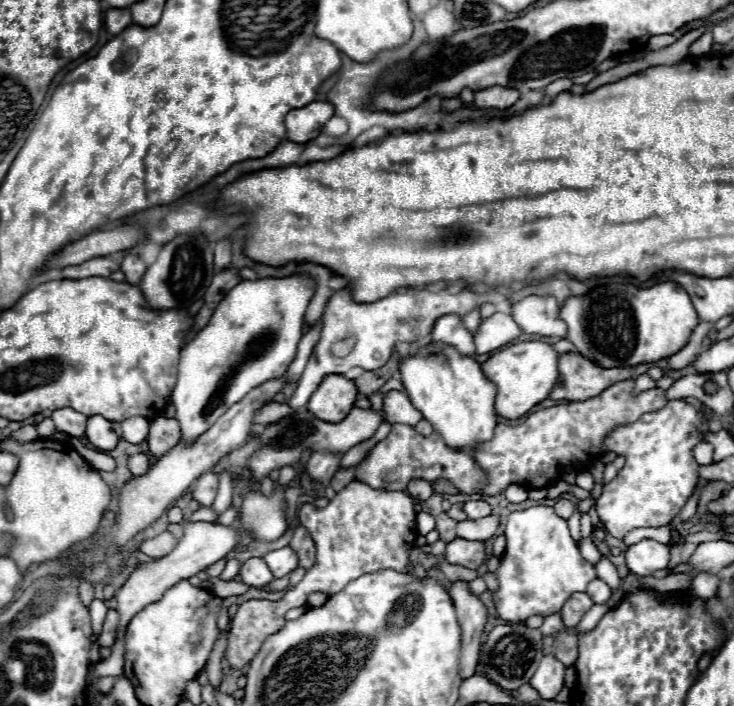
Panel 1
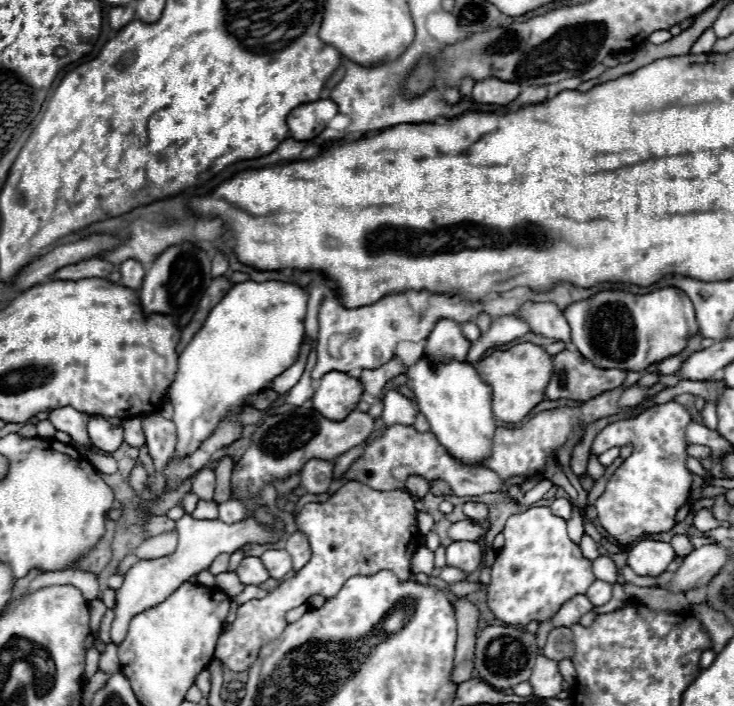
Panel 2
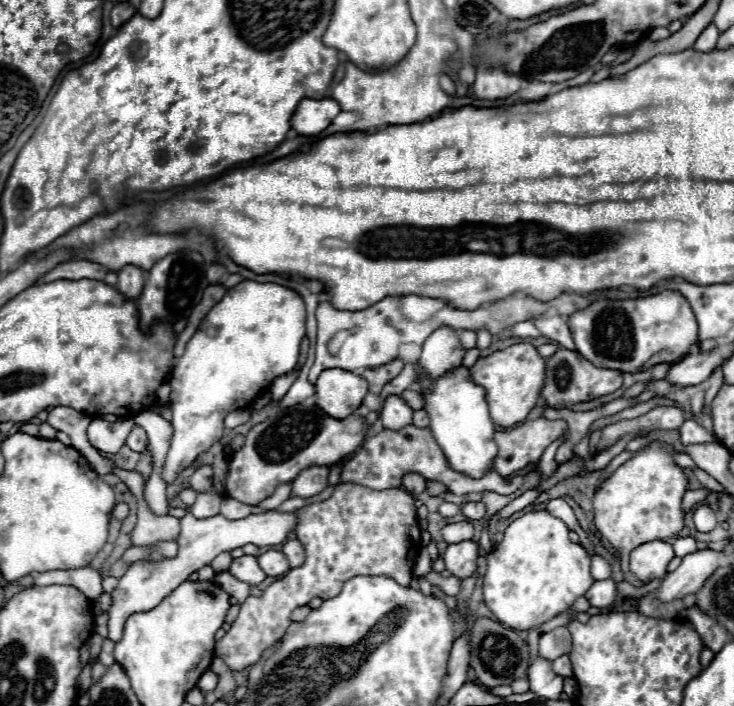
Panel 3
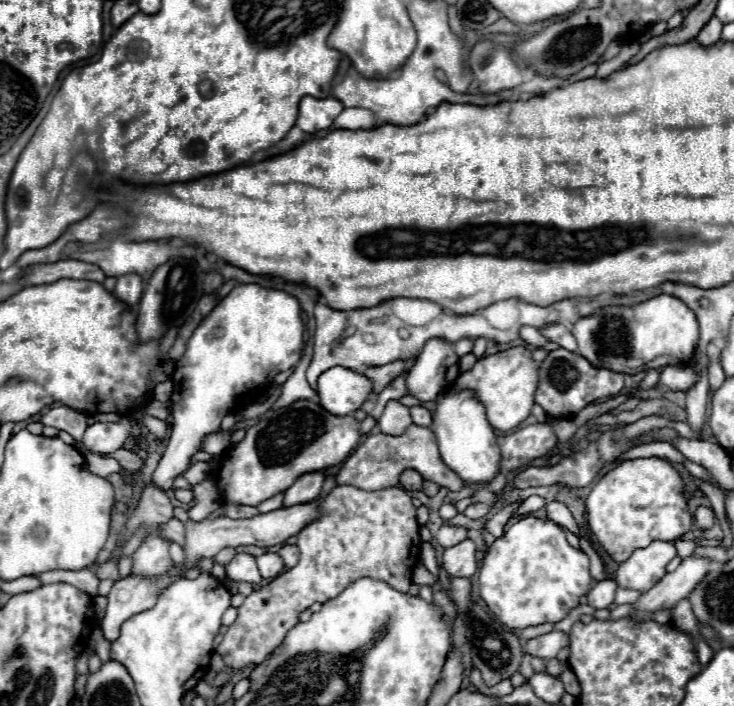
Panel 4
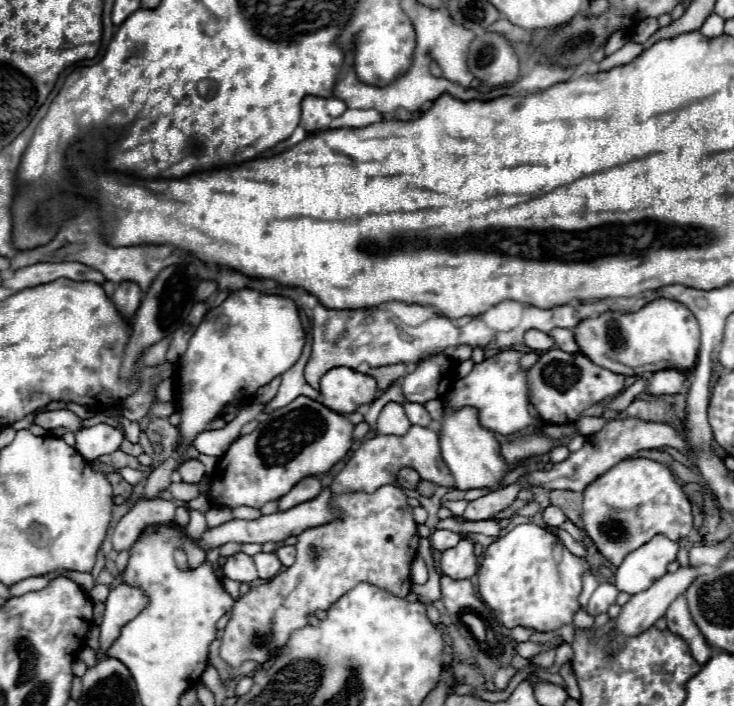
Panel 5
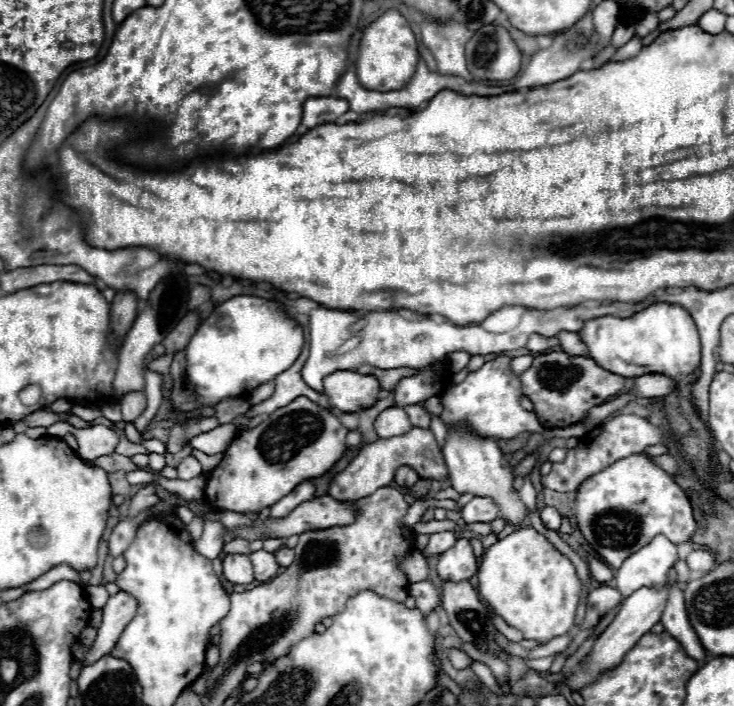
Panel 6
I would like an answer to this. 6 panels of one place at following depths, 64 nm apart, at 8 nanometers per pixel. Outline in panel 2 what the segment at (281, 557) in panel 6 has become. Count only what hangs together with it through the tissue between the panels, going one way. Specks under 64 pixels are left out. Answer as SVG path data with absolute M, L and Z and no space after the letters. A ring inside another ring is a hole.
M296 530L296 532L288 538L286 550L288 550L290 556L292 556L292 568L294 568L294 570L300 570L302 566L306 566L306 562L310 560L310 554L312 554L310 544L308 544L306 536L304 536L300 530Z

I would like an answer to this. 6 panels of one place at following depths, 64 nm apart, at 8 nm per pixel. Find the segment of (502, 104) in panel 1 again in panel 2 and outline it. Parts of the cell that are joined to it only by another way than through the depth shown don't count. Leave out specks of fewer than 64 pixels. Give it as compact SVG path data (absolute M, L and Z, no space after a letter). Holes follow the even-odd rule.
M488 78L488 80L482 80L482 82L474 84L472 100L480 102L480 104L506 106L512 100L516 100L518 94L520 94L520 86L518 84L510 84L510 82L502 82L502 80L496 80L496 78Z

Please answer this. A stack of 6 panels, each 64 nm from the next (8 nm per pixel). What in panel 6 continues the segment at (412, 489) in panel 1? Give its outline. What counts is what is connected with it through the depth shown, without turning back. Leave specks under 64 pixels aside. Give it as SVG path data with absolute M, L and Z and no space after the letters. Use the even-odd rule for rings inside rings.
M400 466L396 470L396 476L394 476L394 482L400 484L400 486L406 486L406 488L414 486L418 480L420 480L420 476L412 468L408 468L408 466Z

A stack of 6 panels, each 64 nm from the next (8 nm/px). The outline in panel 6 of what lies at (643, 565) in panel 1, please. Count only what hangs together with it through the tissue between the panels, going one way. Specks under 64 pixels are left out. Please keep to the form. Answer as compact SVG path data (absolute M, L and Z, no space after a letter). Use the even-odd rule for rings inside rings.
M658 534L642 550L630 554L614 574L614 586L622 596L640 588L654 588L668 580L668 570L678 560L678 548L666 536Z

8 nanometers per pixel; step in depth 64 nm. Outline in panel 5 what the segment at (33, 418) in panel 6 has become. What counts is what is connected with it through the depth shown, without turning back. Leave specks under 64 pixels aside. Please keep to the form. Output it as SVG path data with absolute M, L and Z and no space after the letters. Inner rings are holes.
M52 410L36 414L34 424L50 430L50 428L66 428L68 432L82 430L82 418L76 416L72 410Z

